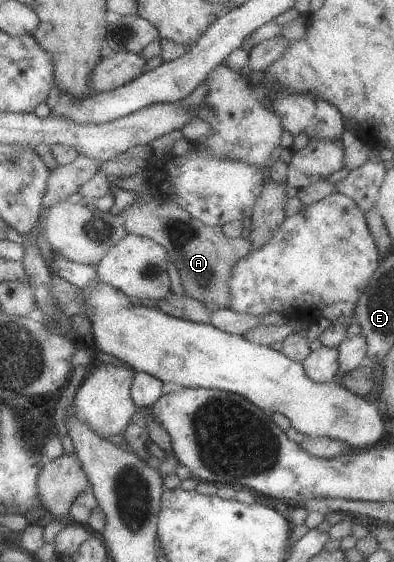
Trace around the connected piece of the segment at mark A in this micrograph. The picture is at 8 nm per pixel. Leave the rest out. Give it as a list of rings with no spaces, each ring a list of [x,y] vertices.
[[[158,197],[146,204],[136,204],[133,200],[117,215],[126,233],[148,237],[165,248],[167,260],[174,264],[186,296],[202,303],[214,303],[220,309],[227,308],[229,292],[226,279],[232,265],[249,253],[249,238],[225,237],[219,226],[202,224],[179,206]]]

